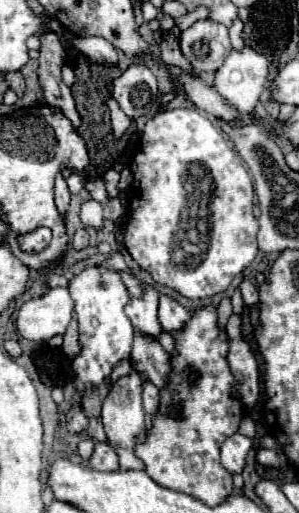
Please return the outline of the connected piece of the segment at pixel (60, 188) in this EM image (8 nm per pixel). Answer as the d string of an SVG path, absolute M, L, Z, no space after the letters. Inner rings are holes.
M57 174L57 178L55 178L55 204L57 204L57 210L59 210L63 220L67 218L69 200L71 200L71 192L67 188L67 182L65 182L65 178L61 174Z

